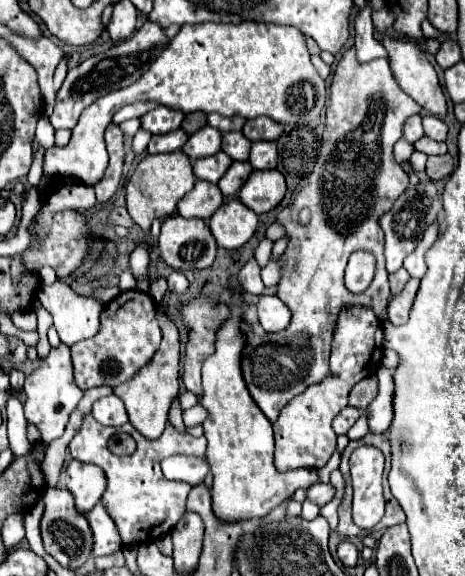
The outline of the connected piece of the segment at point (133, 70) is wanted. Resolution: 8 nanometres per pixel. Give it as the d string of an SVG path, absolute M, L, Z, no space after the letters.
M146 21L130 39L114 43L106 53L90 57L90 59L82 61L78 67L70 69L64 79L64 85L58 91L58 103L50 117L52 127L54 129L72 129L84 107L88 107L90 103L94 103L108 91L116 91L120 87L128 87L134 81L138 81L150 69L152 61L156 61L156 57L164 51L168 41L170 39L166 37L162 25L156 25L154 21Z

